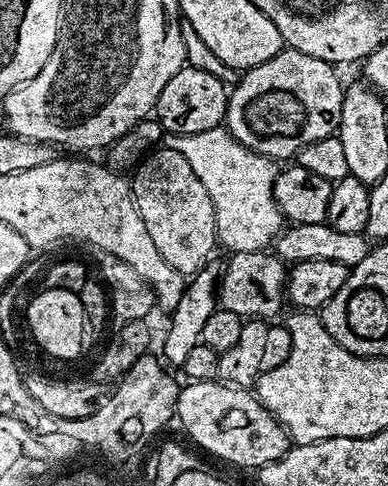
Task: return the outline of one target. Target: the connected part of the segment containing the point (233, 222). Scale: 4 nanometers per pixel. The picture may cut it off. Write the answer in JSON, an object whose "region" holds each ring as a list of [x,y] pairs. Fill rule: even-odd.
{"region":[[[224,126],[203,130],[203,134],[166,135],[163,144],[183,154],[199,182],[207,186],[211,206],[215,206],[217,238],[222,245],[225,243],[233,252],[259,252],[281,235],[283,217],[273,197],[273,183],[279,171],[274,161],[247,150]]]}

